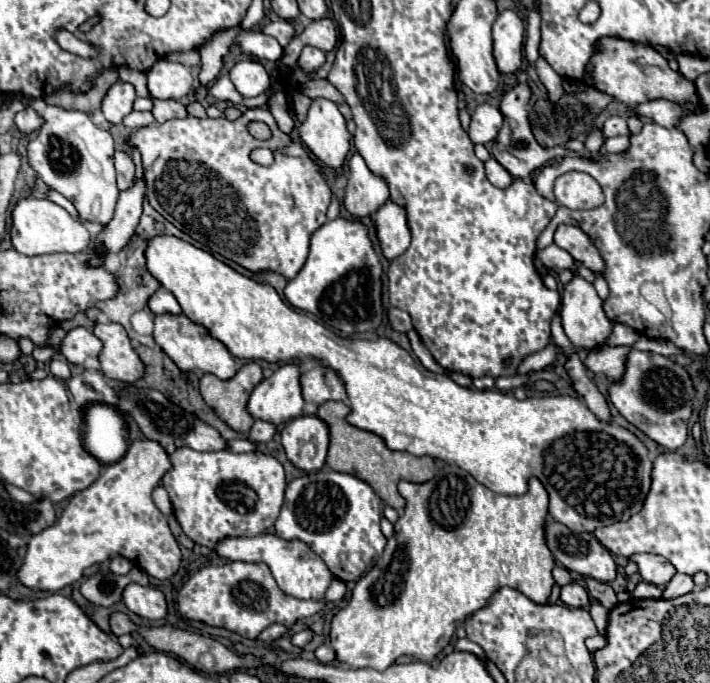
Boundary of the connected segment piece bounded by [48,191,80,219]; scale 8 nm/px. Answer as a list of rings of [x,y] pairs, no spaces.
[[[48,191],[48,199],[50,201],[54,201],[56,205],[60,205],[60,207],[64,207],[72,217],[78,217],[80,219],[80,215],[78,215],[78,211],[76,211],[76,207],[64,197],[64,195],[60,195],[60,193],[56,193],[56,191]]]

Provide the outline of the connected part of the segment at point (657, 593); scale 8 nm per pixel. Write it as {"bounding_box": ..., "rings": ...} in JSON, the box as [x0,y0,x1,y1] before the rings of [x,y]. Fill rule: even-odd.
{"bounding_box":[632,581,662,599],"rings":[[[640,581],[636,585],[636,589],[632,591],[632,597],[634,599],[660,599],[662,597],[662,587],[646,583],[646,581]]]}

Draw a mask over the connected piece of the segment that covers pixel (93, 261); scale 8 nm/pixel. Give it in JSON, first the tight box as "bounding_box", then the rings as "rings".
{"bounding_box":[86,179,146,267],"rings":[[[140,179],[140,181],[134,181],[132,189],[126,189],[120,193],[114,219],[106,227],[102,227],[90,241],[88,253],[92,257],[86,261],[90,267],[102,267],[108,255],[118,253],[132,239],[142,215],[144,189],[146,189],[144,179]]]}

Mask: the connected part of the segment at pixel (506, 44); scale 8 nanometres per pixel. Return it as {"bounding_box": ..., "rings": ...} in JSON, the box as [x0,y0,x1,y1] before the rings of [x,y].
{"bounding_box":[494,11,524,73],"rings":[[[502,11],[494,21],[494,57],[500,73],[514,73],[522,65],[524,25],[516,11]]]}

